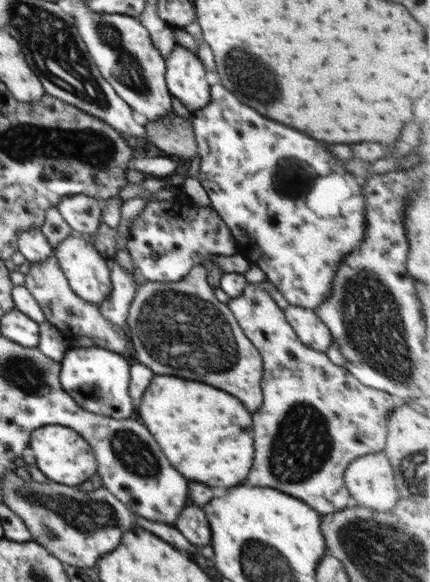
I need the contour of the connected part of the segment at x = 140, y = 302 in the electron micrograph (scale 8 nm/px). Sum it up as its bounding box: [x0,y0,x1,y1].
[116,249,263,413]

